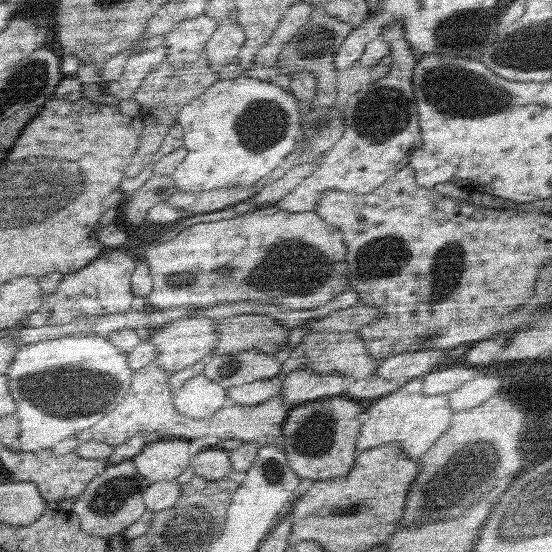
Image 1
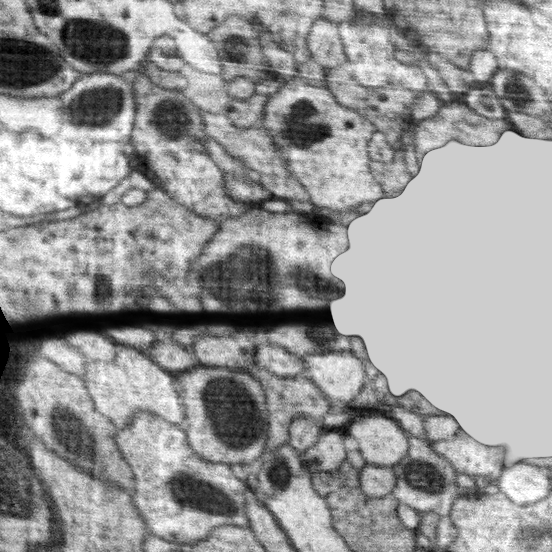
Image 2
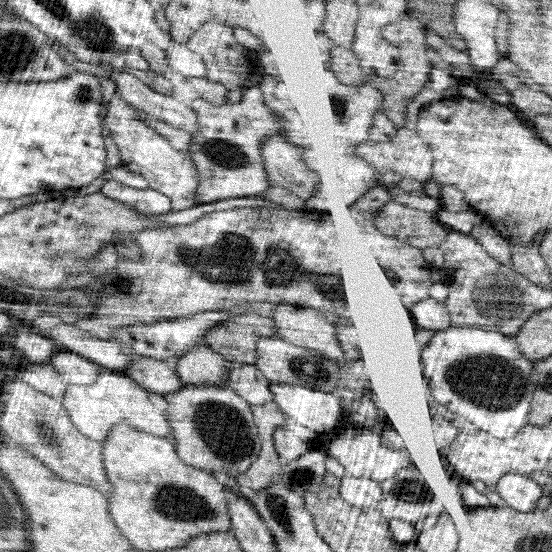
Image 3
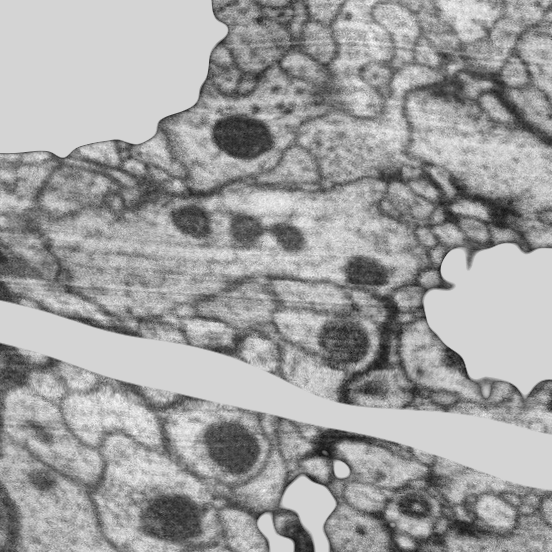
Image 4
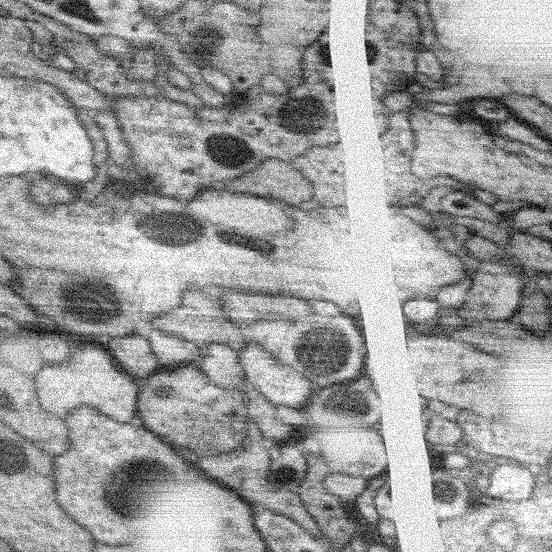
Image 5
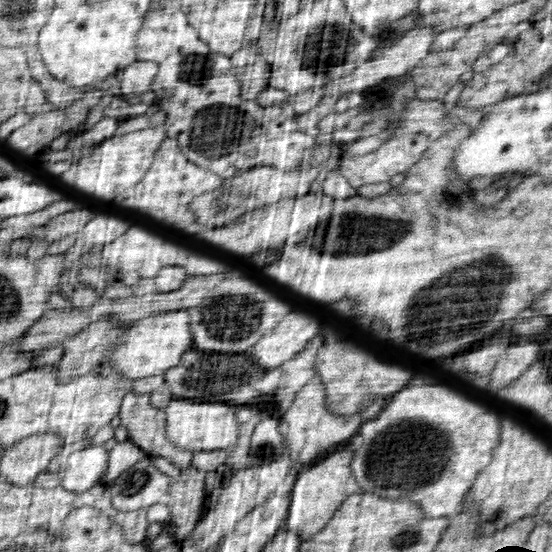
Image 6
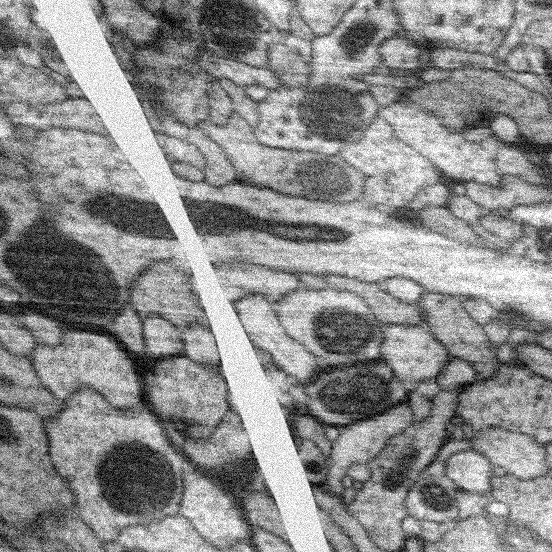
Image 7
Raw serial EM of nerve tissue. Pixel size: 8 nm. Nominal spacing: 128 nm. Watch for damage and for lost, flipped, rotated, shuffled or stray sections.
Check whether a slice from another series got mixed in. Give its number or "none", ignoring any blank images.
none

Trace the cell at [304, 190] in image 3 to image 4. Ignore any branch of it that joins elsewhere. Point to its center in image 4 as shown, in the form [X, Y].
[346, 147]

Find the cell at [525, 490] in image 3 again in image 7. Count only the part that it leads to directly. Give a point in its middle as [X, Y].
[468, 471]

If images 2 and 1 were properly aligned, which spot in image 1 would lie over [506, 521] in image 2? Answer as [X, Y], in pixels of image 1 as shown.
[43, 535]

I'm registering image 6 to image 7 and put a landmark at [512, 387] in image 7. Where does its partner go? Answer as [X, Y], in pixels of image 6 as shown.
[71, 377]

